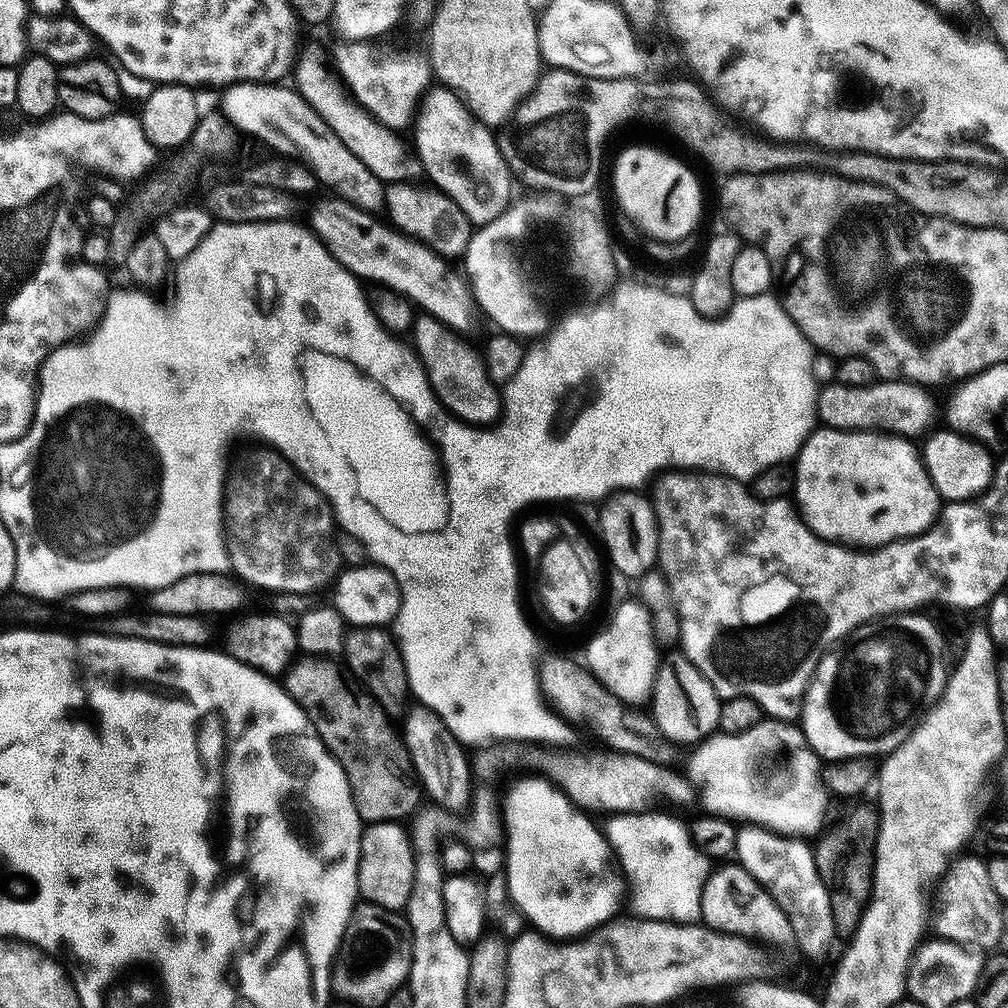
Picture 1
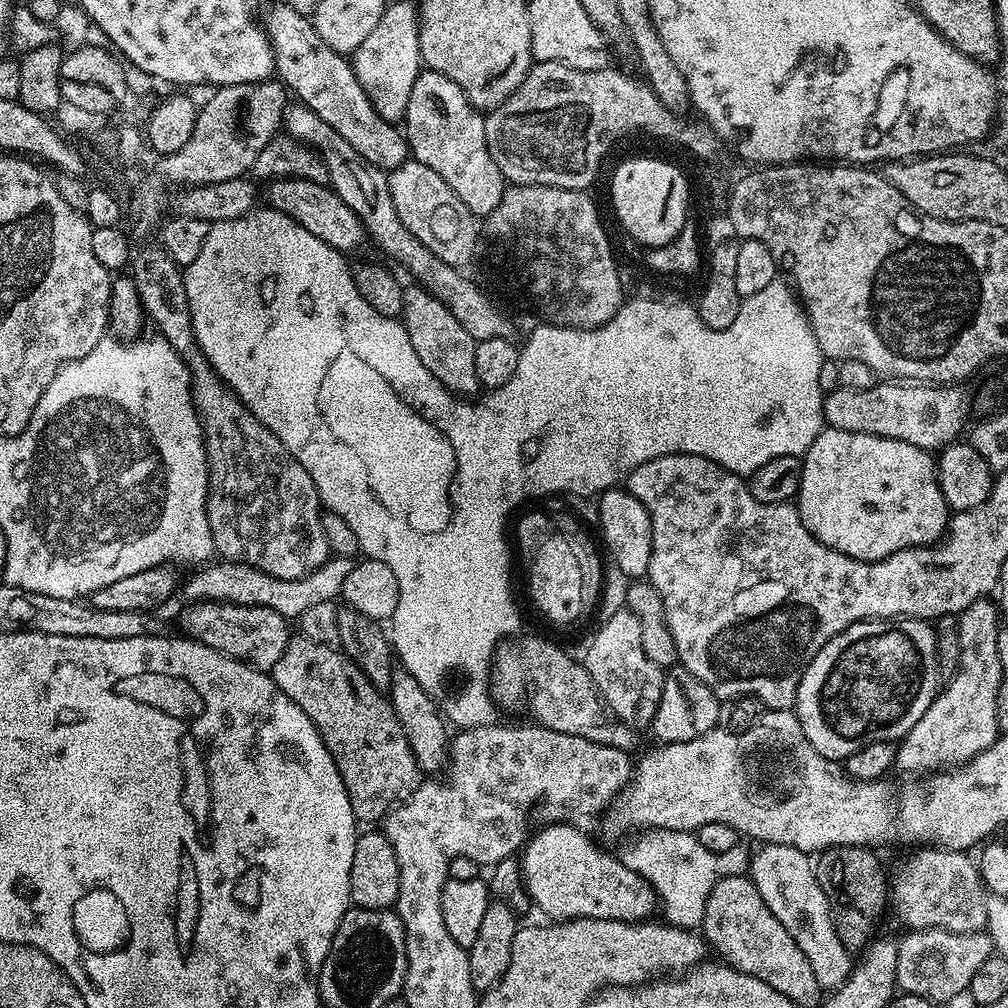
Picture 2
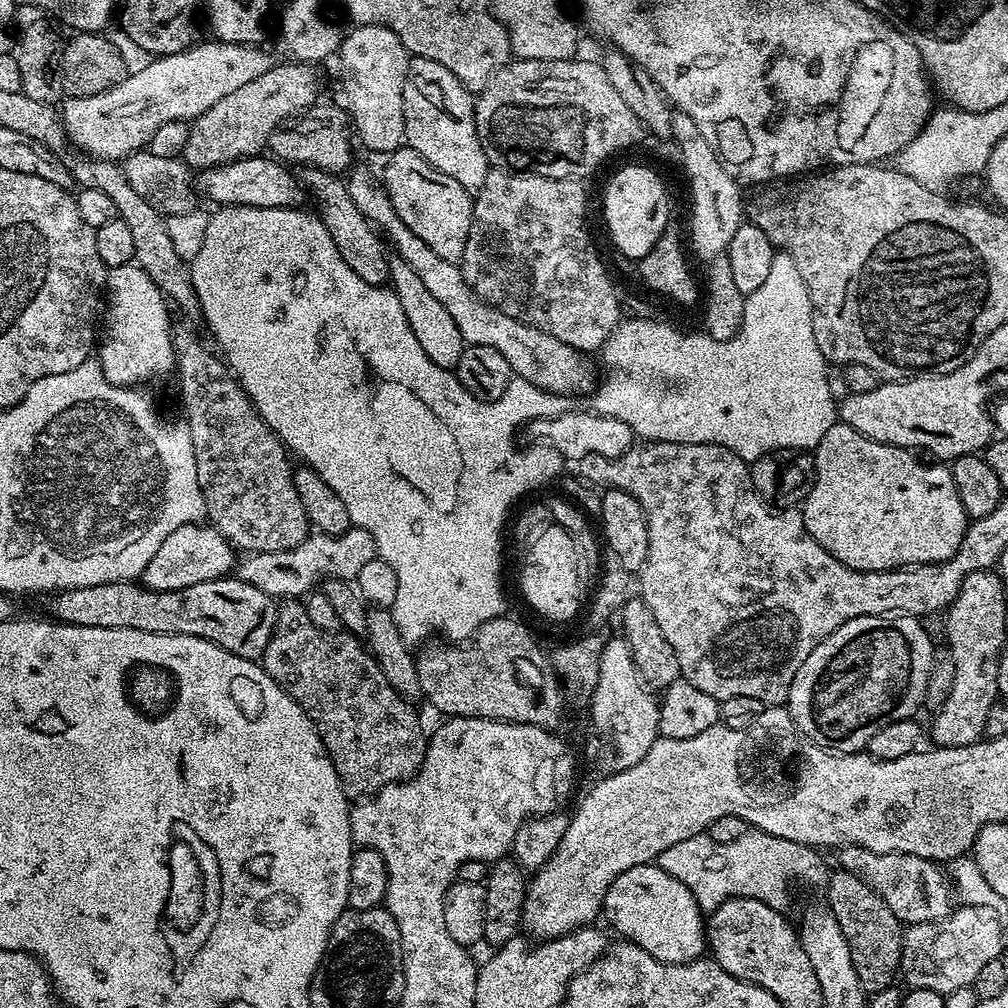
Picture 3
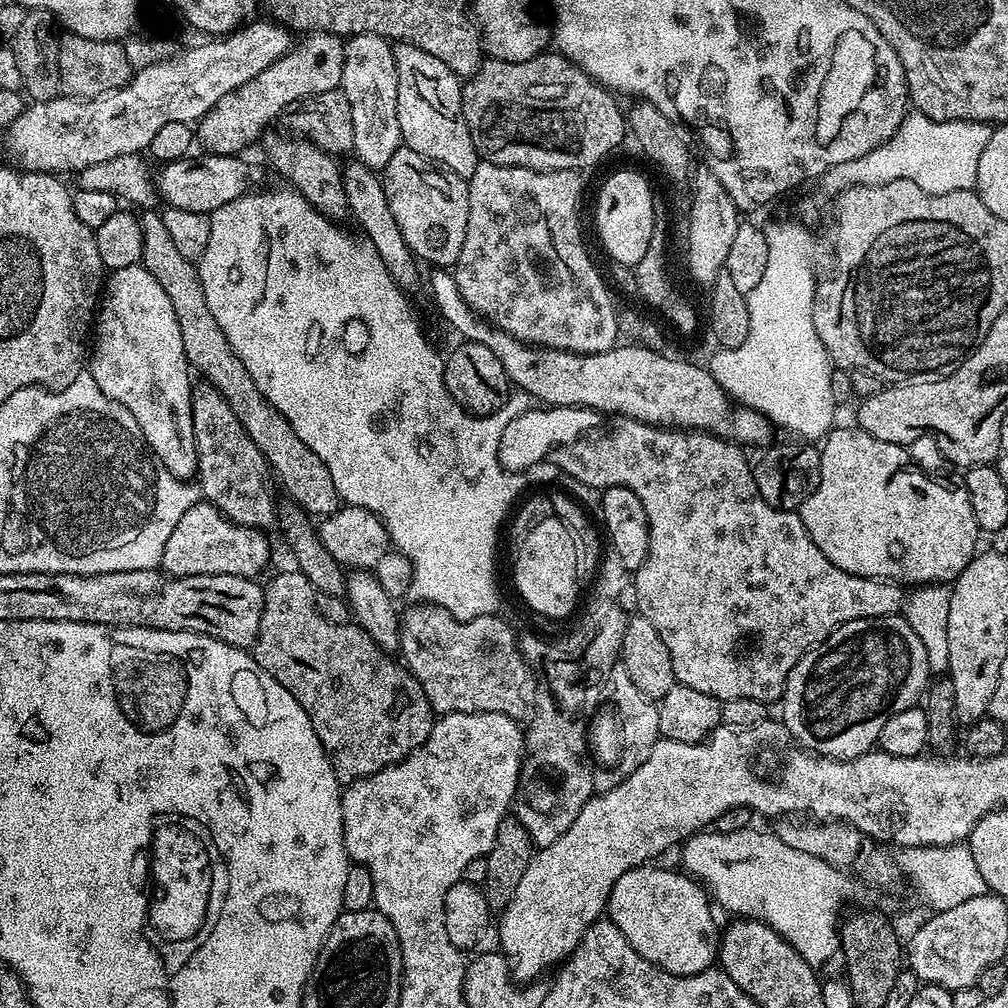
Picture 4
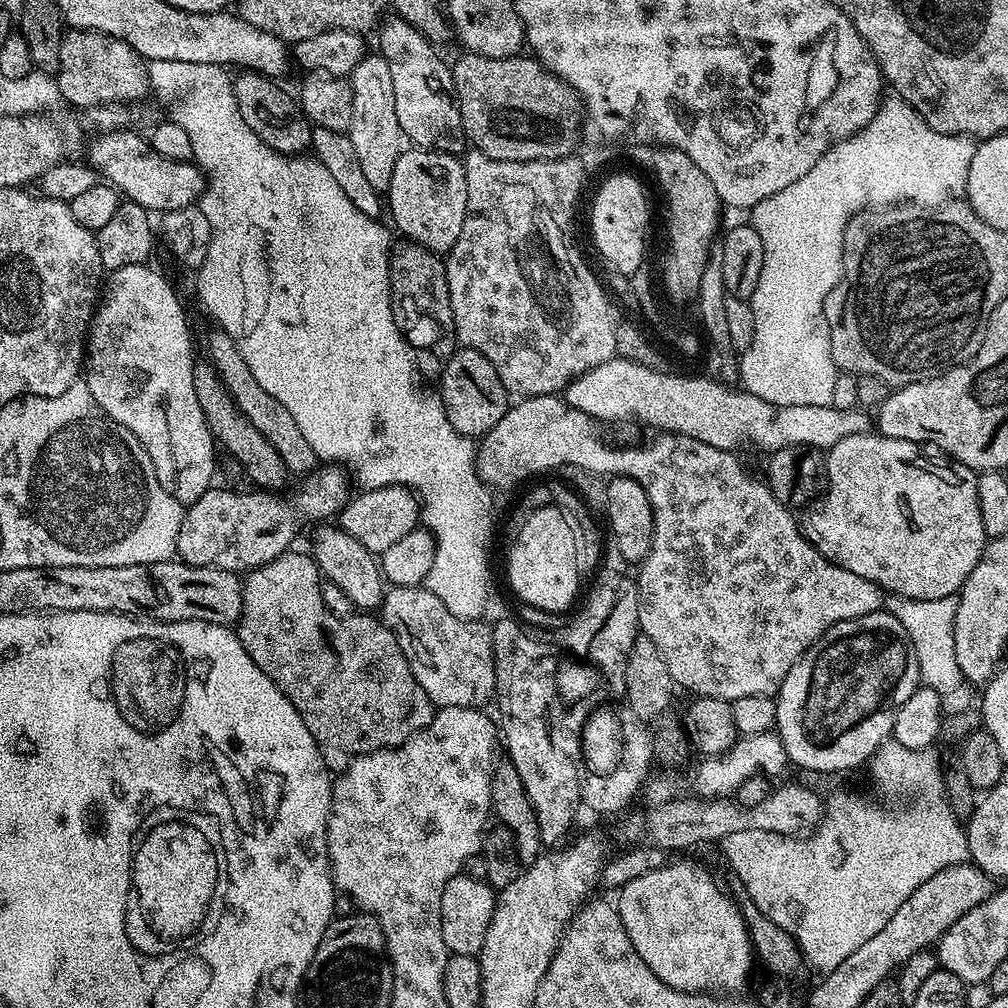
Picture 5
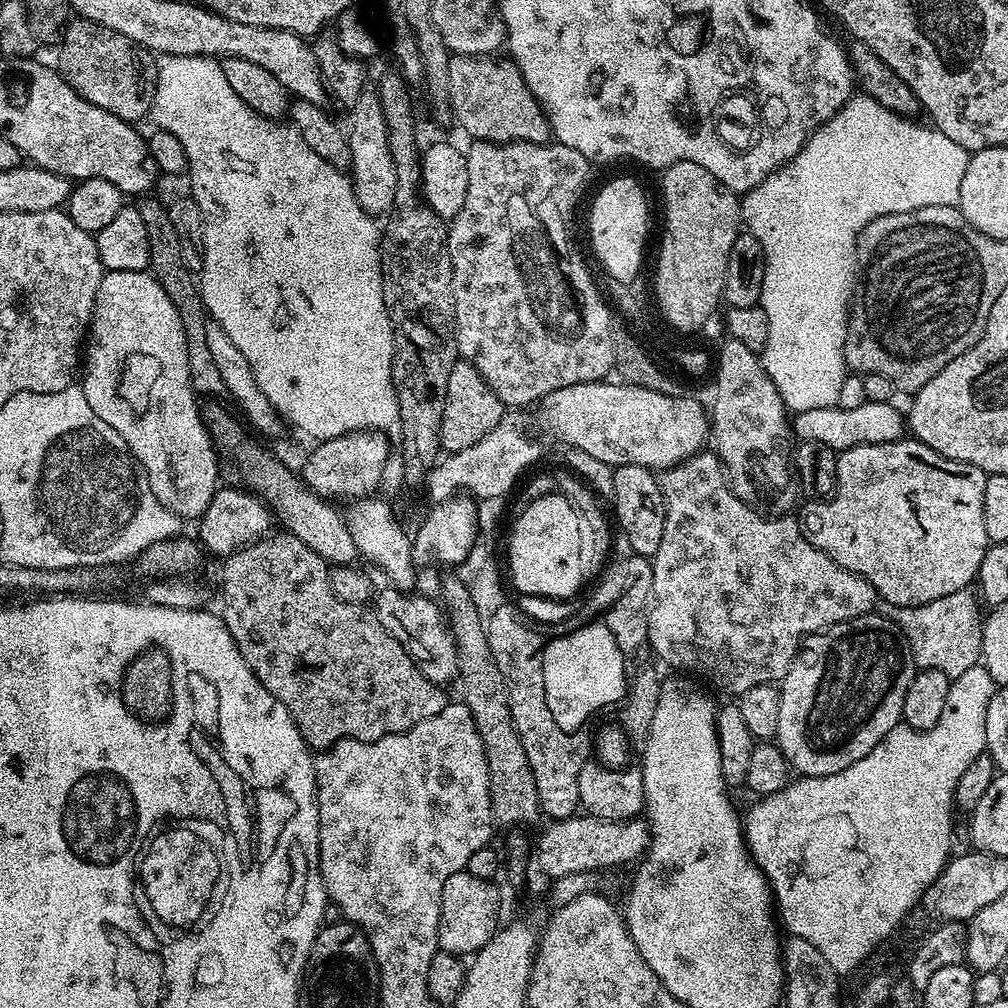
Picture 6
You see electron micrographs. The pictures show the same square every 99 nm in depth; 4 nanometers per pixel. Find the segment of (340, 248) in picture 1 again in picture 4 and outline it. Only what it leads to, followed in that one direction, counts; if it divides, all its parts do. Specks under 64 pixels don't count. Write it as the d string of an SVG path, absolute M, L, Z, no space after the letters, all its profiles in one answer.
M200 154L197 160L169 160L158 172L159 199L169 208L211 213L245 195L260 180L260 172L251 168L239 155Z

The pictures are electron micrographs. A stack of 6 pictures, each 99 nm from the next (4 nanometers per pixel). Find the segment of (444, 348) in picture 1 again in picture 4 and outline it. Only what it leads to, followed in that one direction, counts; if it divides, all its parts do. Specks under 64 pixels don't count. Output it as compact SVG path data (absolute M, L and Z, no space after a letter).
M357 160L351 162L348 166L345 165L342 172L343 189L346 191L349 215L358 222L364 232L362 234L365 239L368 239L374 246L383 265L386 266L387 272L391 274L396 284L405 292L411 292L419 280L421 283L422 274L420 276L416 268L417 259L409 250L402 232L398 230L398 224L394 221L394 214L391 213L389 203L386 202L383 181L373 169L367 168Z

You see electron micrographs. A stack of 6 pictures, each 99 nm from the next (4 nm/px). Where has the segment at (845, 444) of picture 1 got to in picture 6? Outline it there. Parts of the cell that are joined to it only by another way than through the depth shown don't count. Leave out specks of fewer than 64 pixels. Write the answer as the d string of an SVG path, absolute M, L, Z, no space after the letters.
M901 438L894 442L882 442L881 444L859 444L853 448L839 453L836 461L838 474L836 475L836 491L831 498L823 502L812 502L802 515L802 531L807 540L822 554L826 554L838 566L842 566L851 572L857 572L876 591L877 597L886 599L900 607L922 606L932 602L936 598L943 598L946 594L954 594L969 587L972 580L975 581L980 574L982 558L988 553L990 542L986 538L986 525L982 522L982 490L986 486L986 478L989 473L978 470L978 466L970 466L966 462L958 462L938 454L936 449L921 444L915 438Z

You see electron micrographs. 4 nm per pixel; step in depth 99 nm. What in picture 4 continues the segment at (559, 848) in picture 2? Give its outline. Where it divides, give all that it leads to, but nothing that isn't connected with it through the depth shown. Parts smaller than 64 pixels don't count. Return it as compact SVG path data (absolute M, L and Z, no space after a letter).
M656 866L635 868L614 882L608 895L607 919L622 930L626 942L642 958L658 965L663 972L671 976L705 972L718 960L718 928L716 932L709 893L687 874L652 867Z

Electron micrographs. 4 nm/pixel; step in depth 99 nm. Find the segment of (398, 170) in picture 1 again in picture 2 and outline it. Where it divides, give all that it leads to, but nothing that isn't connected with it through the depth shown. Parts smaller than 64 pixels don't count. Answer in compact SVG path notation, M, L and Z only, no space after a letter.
M282 2L267 8L268 5L262 12L264 33L272 43L272 51L276 54L275 71L285 89L291 95L293 92L303 107L314 110L326 126L342 134L342 138L346 138L346 142L350 142L350 146L375 168L391 170L409 160L408 137L395 123L384 121L376 113L368 93L356 80L351 63L318 36L311 19L298 14L298 10L290 10L290 6Z

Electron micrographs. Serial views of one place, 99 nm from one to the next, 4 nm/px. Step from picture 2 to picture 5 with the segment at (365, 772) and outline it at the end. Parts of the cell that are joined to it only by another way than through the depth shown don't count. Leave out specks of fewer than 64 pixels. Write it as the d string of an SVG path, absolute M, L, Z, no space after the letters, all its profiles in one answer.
M296 550L286 551L281 556L274 558L273 561L266 562L260 568L249 571L242 580L244 601L234 631L242 642L246 654L250 654L250 658L254 658L258 670L262 670L262 674L266 674L266 678L270 678L274 682L274 686L278 686L278 690L282 690L282 694L286 694L286 698L290 698L294 710L298 710L302 722L306 722L306 730L310 730L314 742L320 748L320 754L324 758L324 765L328 767L328 771L339 774L349 768L357 756L368 756L371 752L377 752L383 748L399 748L414 733L427 728L432 722L434 705L432 699L426 694L426 690L422 690L422 686L418 686L412 668L402 654L402 646L398 646L398 638L394 638L394 634L384 625L383 620L372 614L353 614L343 618L330 614L330 610L322 598L321 583L320 567L316 564L315 559L309 553L307 556L306 553L296 552Z

